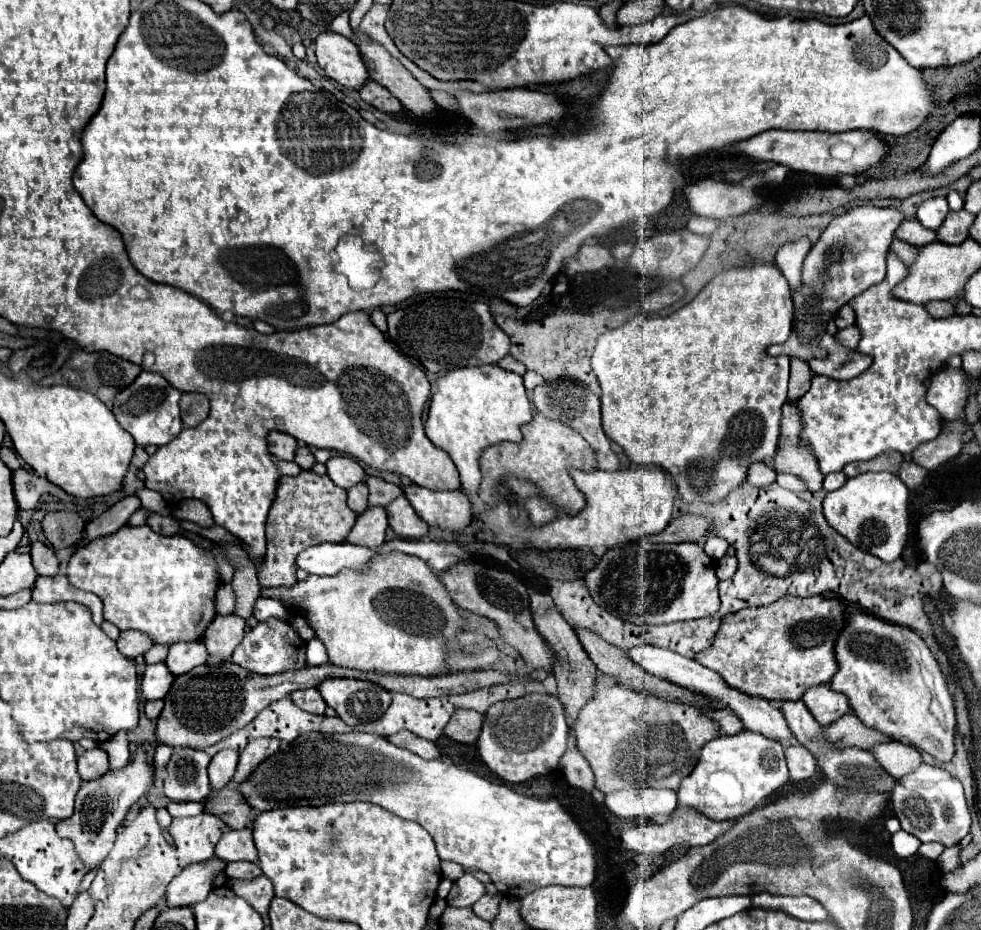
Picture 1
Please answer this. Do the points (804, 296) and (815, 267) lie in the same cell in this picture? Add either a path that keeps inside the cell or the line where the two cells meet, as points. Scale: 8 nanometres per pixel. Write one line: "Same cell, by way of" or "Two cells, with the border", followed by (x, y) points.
Same cell, by way of (815, 282)

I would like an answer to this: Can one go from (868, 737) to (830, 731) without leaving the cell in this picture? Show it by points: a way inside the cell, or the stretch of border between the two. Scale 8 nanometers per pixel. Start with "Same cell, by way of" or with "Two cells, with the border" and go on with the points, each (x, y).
Same cell, by way of (836, 730)

